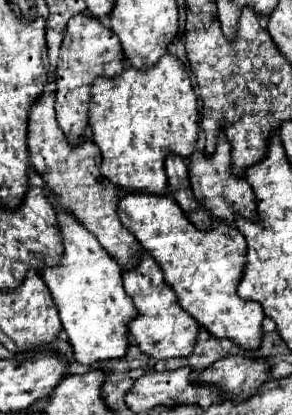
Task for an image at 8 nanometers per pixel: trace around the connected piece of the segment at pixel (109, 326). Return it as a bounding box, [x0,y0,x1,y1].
[42,197,138,365]

